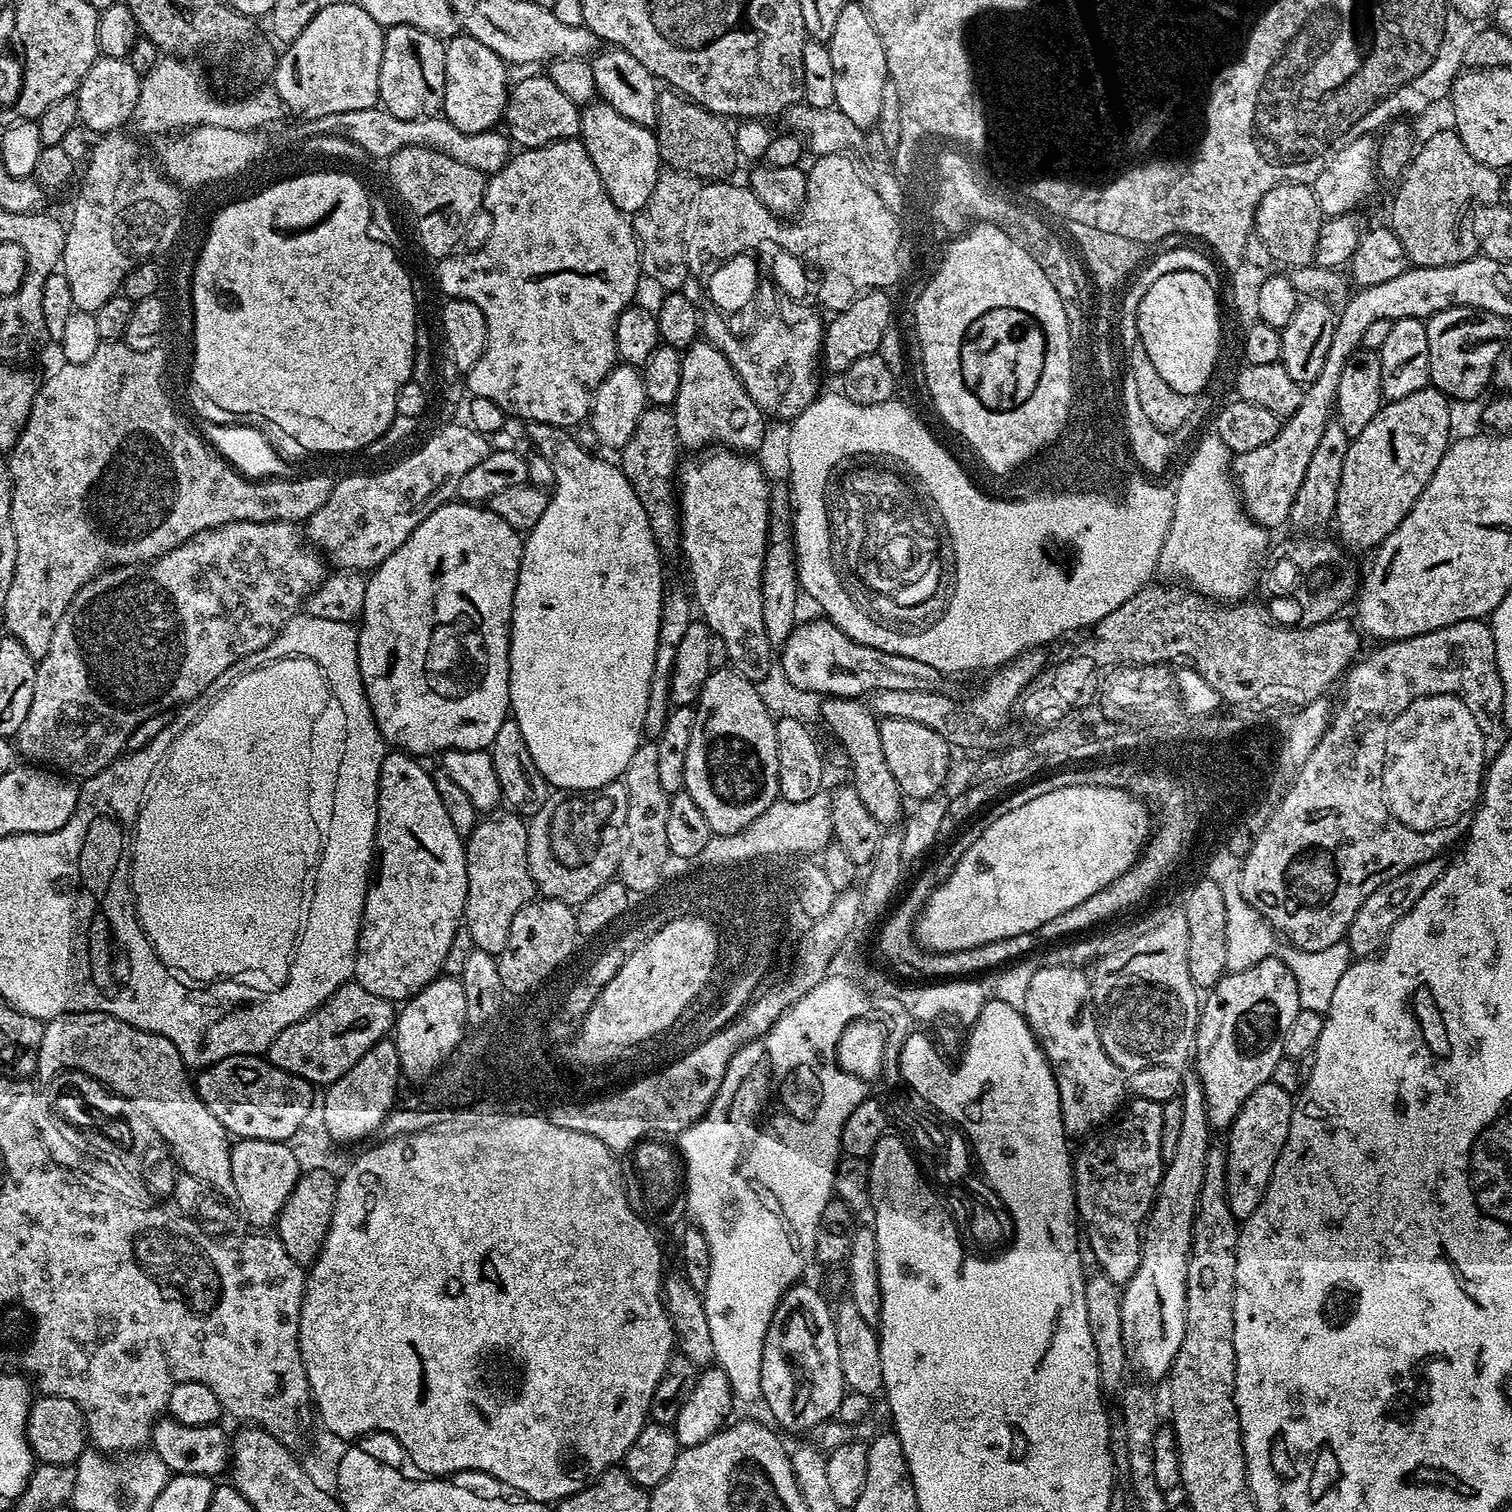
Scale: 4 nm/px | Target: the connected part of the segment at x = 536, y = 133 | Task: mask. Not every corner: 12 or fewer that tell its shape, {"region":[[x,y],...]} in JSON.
{"region":[[543,74],[511,85],[513,145],[581,135],[581,105]]}

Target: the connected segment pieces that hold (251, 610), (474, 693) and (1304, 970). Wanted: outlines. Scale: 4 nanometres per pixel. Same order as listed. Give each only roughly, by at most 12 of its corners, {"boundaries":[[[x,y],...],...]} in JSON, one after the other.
{"boundaries":[[[234,522],[95,576],[14,743],[69,778],[262,651],[326,579]],[[434,509],[367,577],[385,745],[491,749],[522,536]],[[1223,885],[1226,966],[1241,972],[1277,956],[1301,1008],[1327,1013],[1354,957],[1347,943],[1307,952]]]}

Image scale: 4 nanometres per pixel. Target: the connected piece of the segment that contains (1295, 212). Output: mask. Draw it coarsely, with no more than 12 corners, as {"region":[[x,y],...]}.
{"region":[[1275,184],[1254,234],[1277,265],[1313,263],[1321,224],[1315,191]]}

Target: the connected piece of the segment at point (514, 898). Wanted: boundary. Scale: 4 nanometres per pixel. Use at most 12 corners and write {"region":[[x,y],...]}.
{"region":[[488,814],[464,845],[463,927],[499,957],[537,895],[528,826]]}

